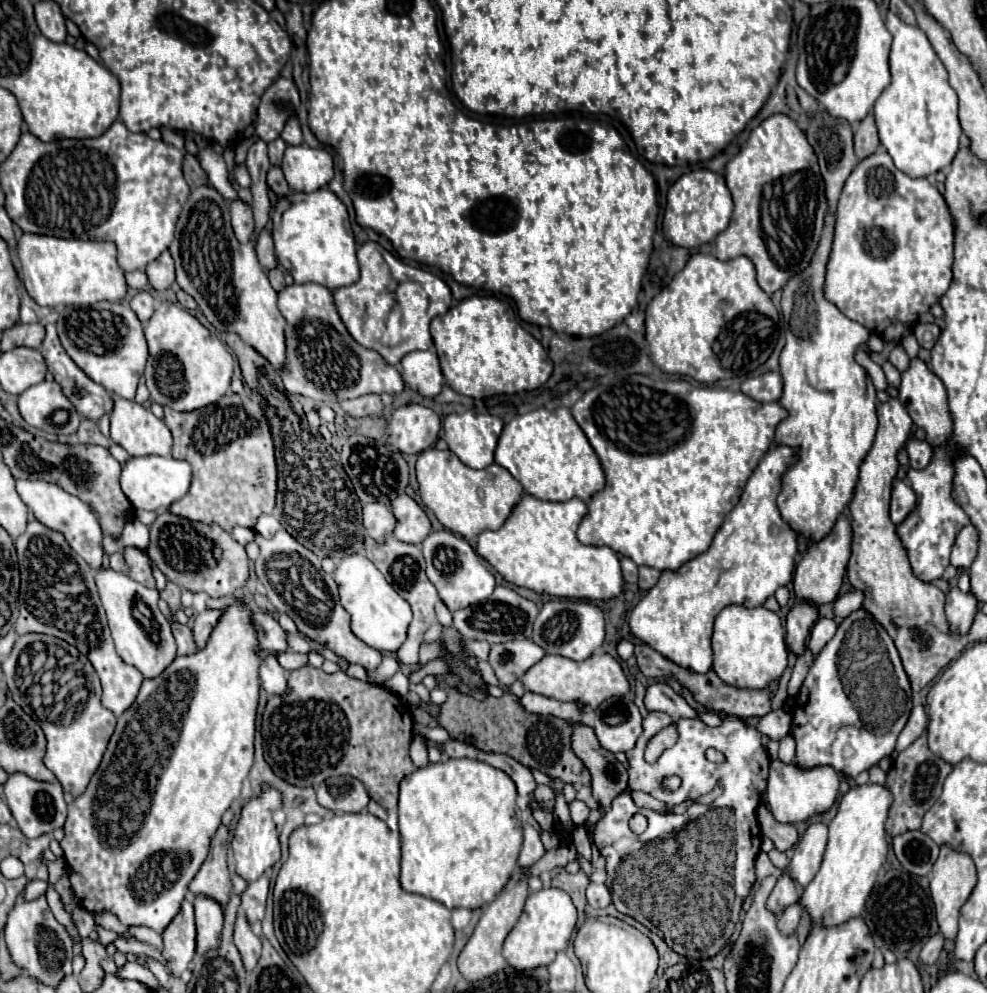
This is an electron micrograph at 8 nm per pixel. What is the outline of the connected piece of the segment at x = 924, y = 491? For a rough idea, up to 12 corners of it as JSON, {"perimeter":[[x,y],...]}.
{"perimeter":[[950,453],[908,471],[914,519],[898,525],[914,573],[944,575],[956,533],[970,523],[956,507]]}

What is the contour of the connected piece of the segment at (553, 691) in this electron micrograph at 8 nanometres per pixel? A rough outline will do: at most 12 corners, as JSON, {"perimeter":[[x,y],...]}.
{"perimeter":[[608,653],[582,663],[546,655],[526,691],[596,709],[630,683]]}

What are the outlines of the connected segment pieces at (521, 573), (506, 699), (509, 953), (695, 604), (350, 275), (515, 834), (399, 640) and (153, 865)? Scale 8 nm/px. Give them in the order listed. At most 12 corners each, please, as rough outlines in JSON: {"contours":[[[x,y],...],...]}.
{"contours":[[[524,495],[476,551],[518,587],[608,601],[610,547],[586,547],[580,499]],[[448,693],[454,739],[498,751],[562,783],[590,783],[568,721],[514,695]],[[566,891],[532,893],[504,941],[518,971],[566,949],[576,907]],[[772,447],[710,549],[630,613],[632,633],[694,673],[728,605],[792,581],[776,507],[794,449]],[[330,189],[272,211],[276,257],[296,283],[358,281],[348,211]],[[476,759],[399,787],[400,885],[478,909],[522,847],[514,781]],[[364,555],[334,571],[352,633],[398,651],[412,611]],[[252,607],[146,679],[60,847],[164,933],[254,761]]]}

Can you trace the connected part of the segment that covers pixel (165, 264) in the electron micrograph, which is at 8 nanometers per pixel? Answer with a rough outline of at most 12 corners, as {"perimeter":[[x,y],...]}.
{"perimeter":[[164,251],[146,267],[156,291],[166,291],[174,283],[174,261]]}

